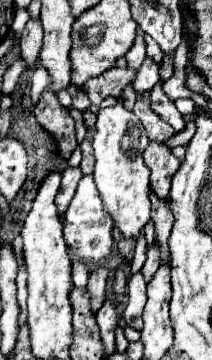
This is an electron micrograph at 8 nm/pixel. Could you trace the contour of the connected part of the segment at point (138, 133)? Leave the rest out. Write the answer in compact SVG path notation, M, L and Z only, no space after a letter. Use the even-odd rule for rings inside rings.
M122 102L102 108L98 112L96 122L96 136L92 140L94 156L96 156L96 168L94 168L94 182L98 186L102 204L108 212L108 216L114 222L114 228L120 230L124 238L138 240L142 228L150 220L150 170L146 170L146 164L142 160L142 152L148 146L146 130L140 126L134 112L126 110Z

